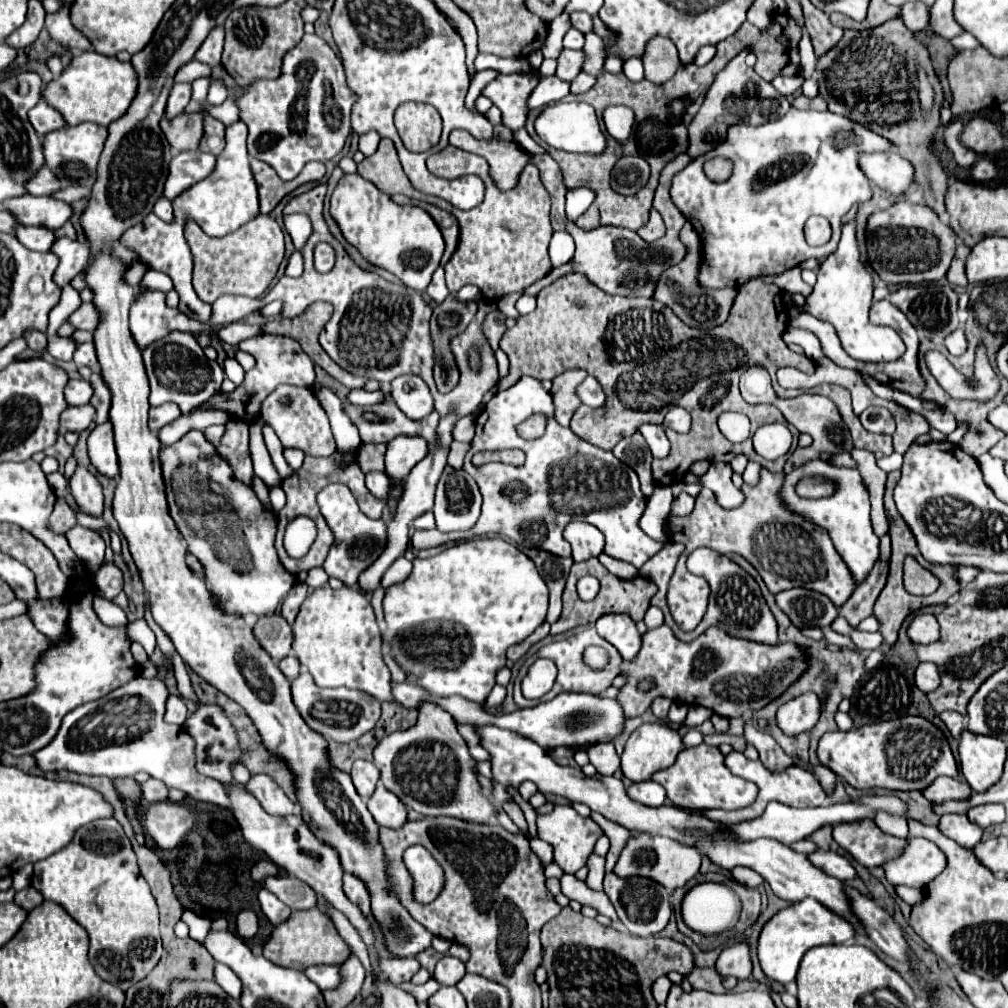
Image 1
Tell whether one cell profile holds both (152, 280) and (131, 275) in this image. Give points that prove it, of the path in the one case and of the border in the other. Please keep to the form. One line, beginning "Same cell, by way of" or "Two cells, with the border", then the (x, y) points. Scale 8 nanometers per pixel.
Two cells, with the border (140, 290), (139, 282), (141, 282), (141, 278), (145, 276), (145, 272), (147, 272), (147, 270), (149, 269)

